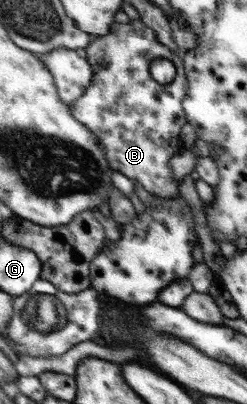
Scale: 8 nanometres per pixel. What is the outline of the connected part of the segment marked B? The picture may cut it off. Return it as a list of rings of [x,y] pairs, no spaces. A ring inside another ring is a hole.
[[[130,20],[128,23],[112,25],[111,32],[105,36],[92,36],[92,42],[84,49],[88,54],[89,63],[95,72],[95,79],[84,93],[85,98],[79,98],[71,105],[75,116],[81,123],[89,127],[97,135],[100,145],[105,151],[105,157],[111,163],[113,170],[130,178],[135,184],[143,186],[147,192],[160,198],[179,196],[179,183],[173,179],[171,157],[179,154],[179,132],[183,132],[188,118],[185,117],[183,100],[187,96],[188,77],[184,70],[183,58],[173,54],[171,47],[161,43],[155,30],[151,30],[141,20]],[[157,58],[163,58],[175,64],[176,73],[173,82],[159,83],[153,79],[150,64]]]

